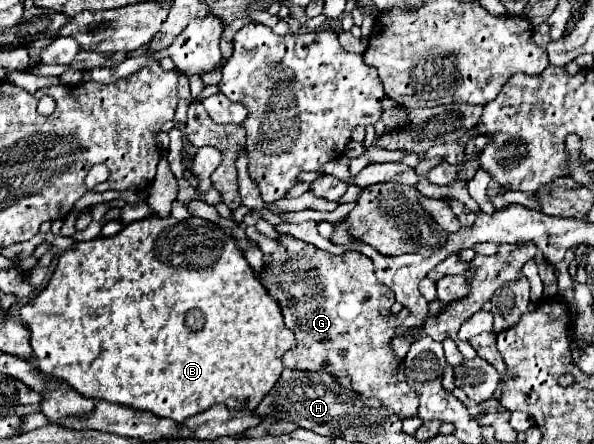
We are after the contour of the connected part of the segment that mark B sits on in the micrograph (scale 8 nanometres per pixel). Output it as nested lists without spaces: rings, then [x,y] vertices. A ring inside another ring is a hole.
[[[150,216],[150,218],[128,224],[122,232],[118,232],[112,238],[96,238],[90,242],[78,242],[76,248],[66,250],[58,258],[56,272],[52,274],[48,286],[32,302],[20,308],[20,318],[30,328],[30,334],[32,334],[30,344],[34,348],[40,372],[58,376],[60,380],[68,382],[76,392],[80,392],[84,398],[100,398],[106,402],[118,402],[124,406],[132,406],[136,410],[148,410],[154,416],[170,418],[174,422],[180,422],[192,414],[204,412],[212,404],[226,404],[228,410],[240,410],[248,402],[248,410],[256,410],[260,400],[270,392],[270,388],[278,382],[284,370],[284,364],[282,364],[284,352],[296,346],[294,332],[284,326],[278,304],[262,288],[260,278],[250,268],[248,260],[244,258],[242,250],[236,246],[234,238],[226,234],[226,230],[222,230],[220,226],[204,218],[190,218],[190,220],[178,222],[172,216],[170,218]],[[188,312],[204,312],[204,324],[200,324],[200,328],[188,328]]]

